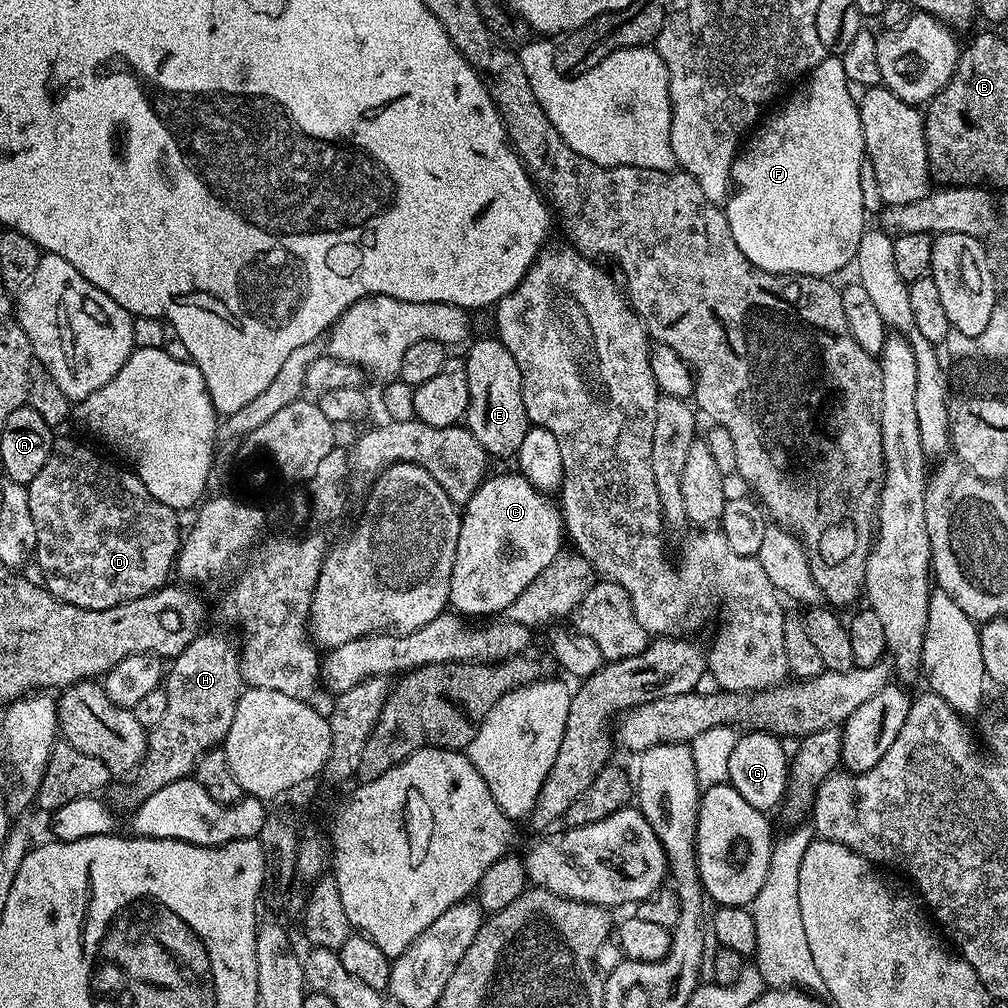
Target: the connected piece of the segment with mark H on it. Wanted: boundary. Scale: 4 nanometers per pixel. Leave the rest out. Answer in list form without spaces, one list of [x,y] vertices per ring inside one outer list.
[[[201,631],[200,635],[196,636],[190,642],[190,646],[186,646],[186,650],[182,650],[182,654],[178,654],[172,661],[172,669],[167,669],[166,679],[163,681],[162,687],[166,690],[166,698],[170,703],[166,705],[166,715],[159,720],[158,726],[154,726],[148,732],[148,754],[146,757],[146,769],[152,776],[160,775],[167,777],[168,780],[183,780],[191,777],[196,770],[196,764],[201,760],[206,753],[212,748],[219,748],[223,745],[226,734],[230,730],[230,722],[234,722],[234,710],[238,706],[238,698],[242,691],[242,681],[240,678],[240,653],[238,651],[237,641],[232,641],[230,637],[223,636],[220,632]]]

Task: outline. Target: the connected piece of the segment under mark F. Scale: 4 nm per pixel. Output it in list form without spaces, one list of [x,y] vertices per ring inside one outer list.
[[[825,55],[823,62],[800,86],[772,117],[769,115],[747,137],[741,147],[732,164],[735,191],[726,201],[726,215],[738,250],[742,250],[754,266],[767,272],[828,278],[833,275],[831,272],[840,272],[855,261],[859,239],[866,229],[860,181],[862,162],[866,158],[862,122],[839,55]]]

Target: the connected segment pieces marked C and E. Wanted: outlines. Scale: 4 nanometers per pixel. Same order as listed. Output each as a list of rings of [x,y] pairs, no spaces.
[[[523,474],[515,475],[489,475],[480,489],[468,499],[468,503],[463,505],[458,550],[454,554],[454,570],[450,574],[448,595],[449,605],[461,617],[492,618],[507,613],[514,598],[518,598],[518,594],[522,594],[522,590],[526,590],[526,586],[530,586],[530,582],[534,582],[534,578],[538,578],[538,574],[542,574],[542,570],[546,570],[546,566],[550,566],[550,562],[561,555],[560,543],[565,543],[566,533],[557,501],[535,488]]]
[[[473,339],[467,345],[468,356],[463,357],[466,380],[470,382],[466,427],[489,457],[515,457],[530,427],[522,394],[522,374],[518,370],[518,362],[514,362],[514,354],[506,350],[500,339],[491,339]]]

